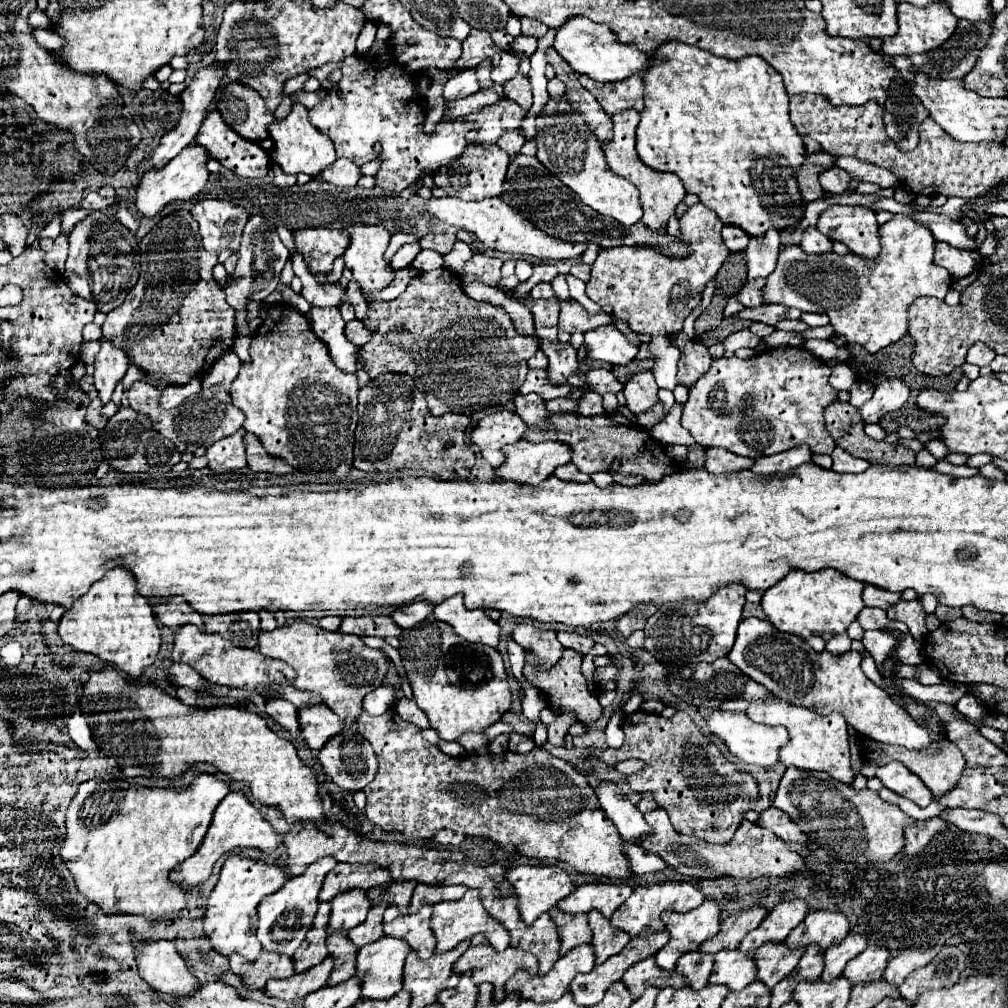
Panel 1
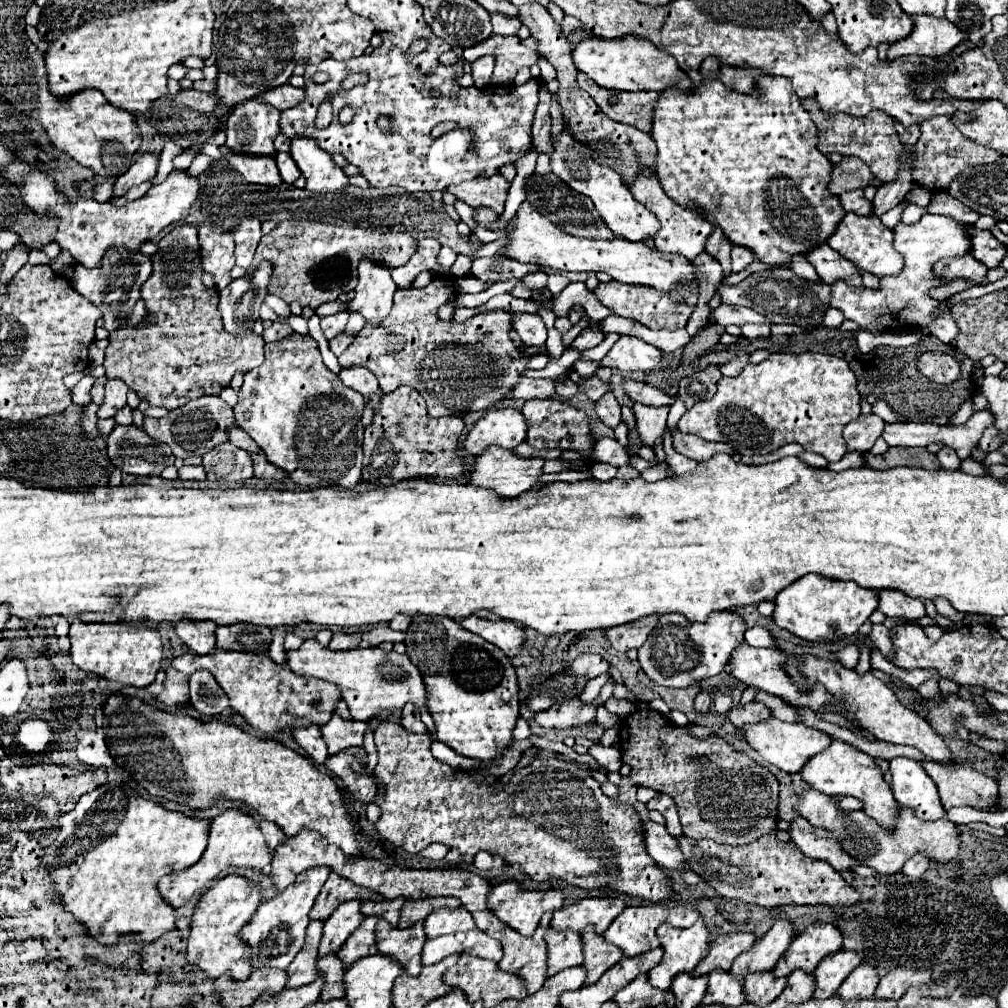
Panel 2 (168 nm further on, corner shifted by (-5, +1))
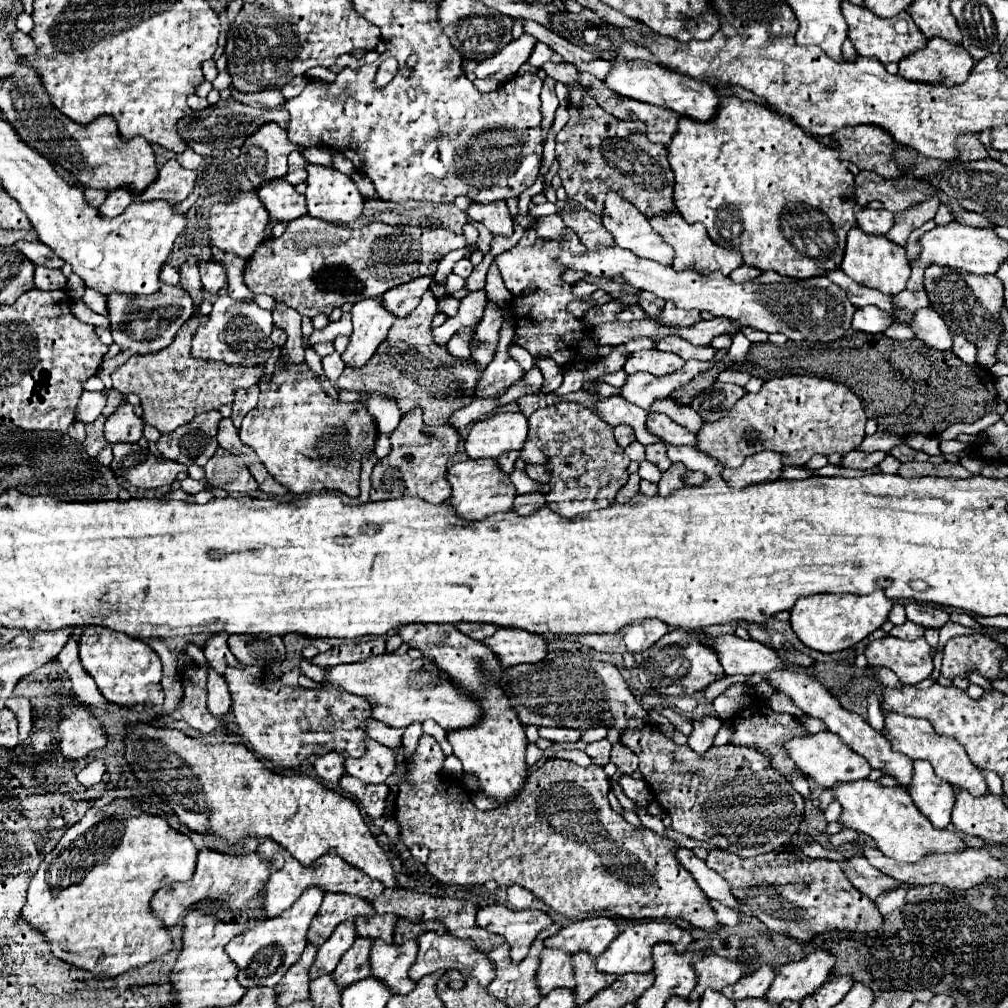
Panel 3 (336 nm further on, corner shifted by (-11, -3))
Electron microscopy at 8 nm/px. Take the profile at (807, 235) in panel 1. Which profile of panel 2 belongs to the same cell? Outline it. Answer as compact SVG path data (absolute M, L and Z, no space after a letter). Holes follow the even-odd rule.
M829 245L823 247L815 247L809 255L807 261L815 267L819 279L823 283L835 283L835 281L845 281L849 287L863 287L861 281L861 273L855 269L855 265L851 265L847 259L839 257L839 253L835 253Z

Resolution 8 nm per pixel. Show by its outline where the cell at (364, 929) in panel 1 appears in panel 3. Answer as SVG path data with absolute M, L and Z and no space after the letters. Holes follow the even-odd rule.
M357 937L353 947L341 957L337 969L333 971L337 985L343 989L359 979L369 977L369 949L373 941L365 941L365 937Z

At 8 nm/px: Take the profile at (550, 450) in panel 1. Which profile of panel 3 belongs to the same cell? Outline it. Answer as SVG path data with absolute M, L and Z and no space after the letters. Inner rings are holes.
M469 459L465 463L457 463L449 469L449 483L451 483L451 505L457 513L467 521L479 521L491 517L499 511L511 511L515 501L515 485L509 479L495 459Z

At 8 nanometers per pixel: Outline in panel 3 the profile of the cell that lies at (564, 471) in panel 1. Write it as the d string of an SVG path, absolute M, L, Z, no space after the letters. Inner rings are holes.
M525 493L525 495L517 495L513 509L521 515L529 515L537 509L541 509L545 505L545 493Z

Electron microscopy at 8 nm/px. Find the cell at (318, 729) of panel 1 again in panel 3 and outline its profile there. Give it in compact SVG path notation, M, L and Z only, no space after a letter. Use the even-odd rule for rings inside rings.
M369 737L365 739L365 757L345 757L345 771L363 783L385 783L393 769L393 751Z

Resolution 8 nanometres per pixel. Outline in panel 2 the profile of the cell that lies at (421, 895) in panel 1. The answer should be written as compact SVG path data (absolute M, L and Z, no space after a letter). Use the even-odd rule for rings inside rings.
M435 897L431 901L405 901L405 905L401 907L401 917L399 917L397 929L407 929L409 925L423 921L435 909L441 909L441 907L455 909L457 905L459 905L459 901L451 901L449 897Z

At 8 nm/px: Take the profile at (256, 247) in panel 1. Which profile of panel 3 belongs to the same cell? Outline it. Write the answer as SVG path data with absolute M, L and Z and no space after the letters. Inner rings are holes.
M219 295L213 303L209 321L201 325L193 337L193 357L217 359L225 363L259 365L265 363L273 347L271 339L271 311L261 309L253 301L235 301L229 295Z

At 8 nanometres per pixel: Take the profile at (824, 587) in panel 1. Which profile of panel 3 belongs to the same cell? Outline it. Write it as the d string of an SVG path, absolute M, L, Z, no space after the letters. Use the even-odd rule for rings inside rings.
M873 591L869 595L811 595L803 597L795 603L791 609L791 627L795 635L807 645L809 649L821 651L821 653L835 653L853 647L867 635L871 635L875 629L879 629L893 607L893 601L889 601L881 591Z

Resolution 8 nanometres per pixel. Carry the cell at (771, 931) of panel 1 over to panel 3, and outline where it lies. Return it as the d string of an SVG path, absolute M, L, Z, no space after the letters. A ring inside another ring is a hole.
M761 965L761 969L753 971L753 975L745 975L741 977L741 981L725 987L723 993L733 1001L747 999L747 997L765 997L775 975L777 973L773 965Z

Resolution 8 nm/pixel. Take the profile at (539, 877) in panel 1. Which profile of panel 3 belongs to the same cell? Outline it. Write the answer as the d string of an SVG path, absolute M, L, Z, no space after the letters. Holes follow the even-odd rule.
M489 905L479 909L477 925L491 933L503 935L505 941L511 945L513 963L519 963L523 957L527 957L529 947L539 931L553 925L553 919L549 913L537 909L513 911L505 905Z

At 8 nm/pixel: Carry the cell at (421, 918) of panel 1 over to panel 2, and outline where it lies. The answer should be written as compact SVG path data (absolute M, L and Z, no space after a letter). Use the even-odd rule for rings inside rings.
M379 921L375 927L375 941L381 955L395 959L409 975L417 977L423 969L421 949L425 941L423 923L415 923L409 929L391 929L387 921Z

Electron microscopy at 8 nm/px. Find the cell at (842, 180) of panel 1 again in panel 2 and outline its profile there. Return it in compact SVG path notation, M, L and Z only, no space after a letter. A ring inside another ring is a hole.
M855 191L855 193L843 193L841 199L841 205L845 211L851 211L855 215L871 215L873 213L873 203L867 201L863 197L863 191Z

